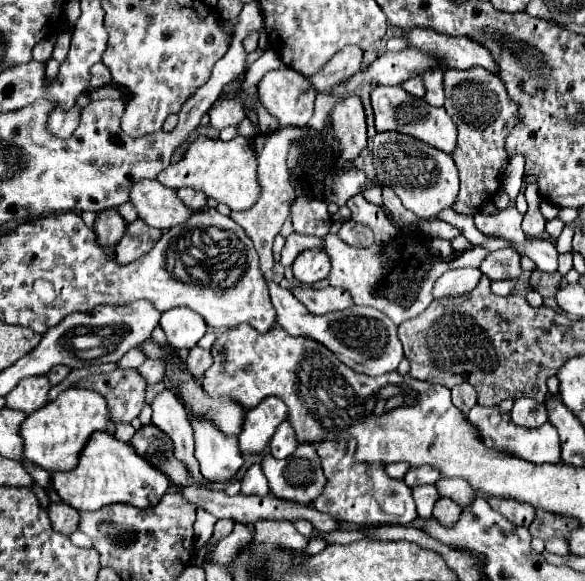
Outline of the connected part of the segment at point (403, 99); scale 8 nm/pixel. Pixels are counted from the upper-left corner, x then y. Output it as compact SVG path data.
M372 85L370 91L370 101L372 101L372 111L376 119L376 131L398 131L412 135L428 145L434 145L436 149L442 149L446 153L452 153L456 147L456 125L452 123L450 115L444 111L444 107L432 107L424 99L410 97L400 85L394 87L384 87L384 85Z

